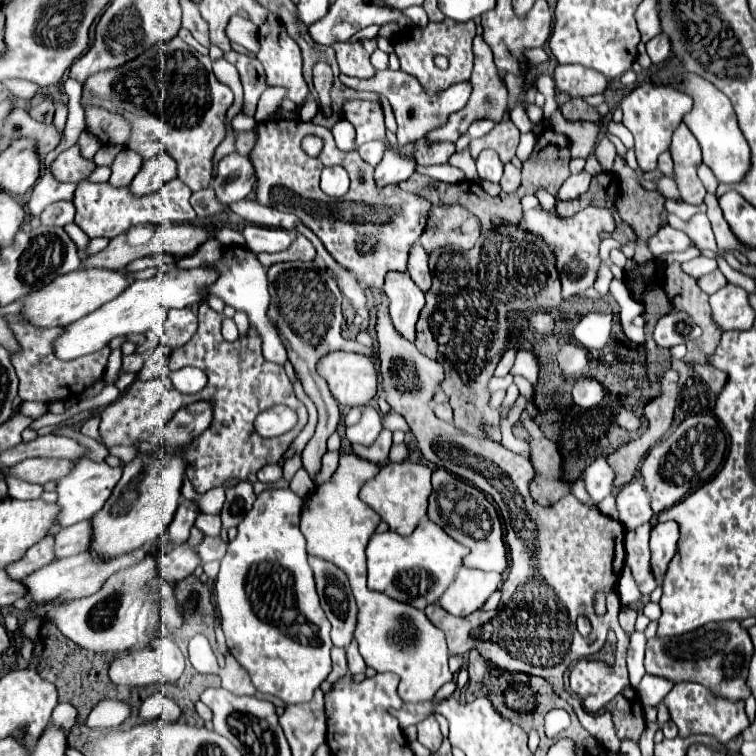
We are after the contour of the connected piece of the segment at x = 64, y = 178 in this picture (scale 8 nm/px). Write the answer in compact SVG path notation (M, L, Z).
M74 145L74 147L62 151L54 159L50 169L52 169L52 175L62 183L80 183L96 169L96 165L94 165L94 161L82 159L78 145Z

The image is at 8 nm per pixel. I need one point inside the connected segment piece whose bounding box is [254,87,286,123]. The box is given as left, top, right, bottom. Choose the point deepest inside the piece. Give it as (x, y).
(270, 101)

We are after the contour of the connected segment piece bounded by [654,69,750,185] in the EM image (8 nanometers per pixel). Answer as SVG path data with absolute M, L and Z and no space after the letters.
M660 69L654 79L666 79L674 73L682 73L686 77L686 81L682 85L678 85L678 89L684 89L688 95L694 97L694 109L684 117L684 123L688 125L692 135L700 141L702 161L712 169L718 183L732 185L732 183L744 181L746 173L750 171L750 149L738 127L738 121L734 117L734 109L732 109L728 97L722 95L706 79L702 79L694 73L686 73L686 69Z

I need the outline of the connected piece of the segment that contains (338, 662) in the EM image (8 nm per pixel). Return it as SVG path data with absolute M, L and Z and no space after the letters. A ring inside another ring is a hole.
M332 647L332 671L330 671L328 681L334 683L338 677L346 675L346 671L348 671L348 667L346 667L346 651L338 649L338 647Z

